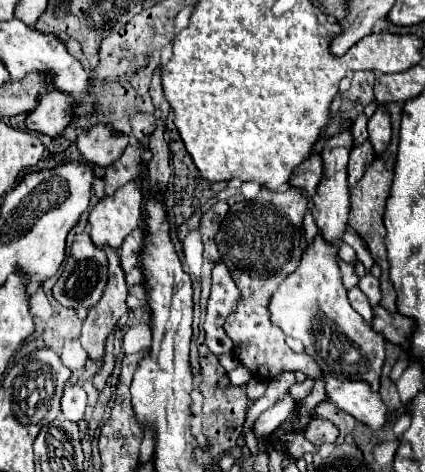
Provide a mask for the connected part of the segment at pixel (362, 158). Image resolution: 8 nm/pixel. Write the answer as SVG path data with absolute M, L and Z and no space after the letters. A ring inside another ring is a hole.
M363 142L361 146L355 146L349 154L349 166L347 166L347 174L349 174L349 186L357 186L357 182L365 176L367 166L375 160L375 152L373 146L367 142Z

